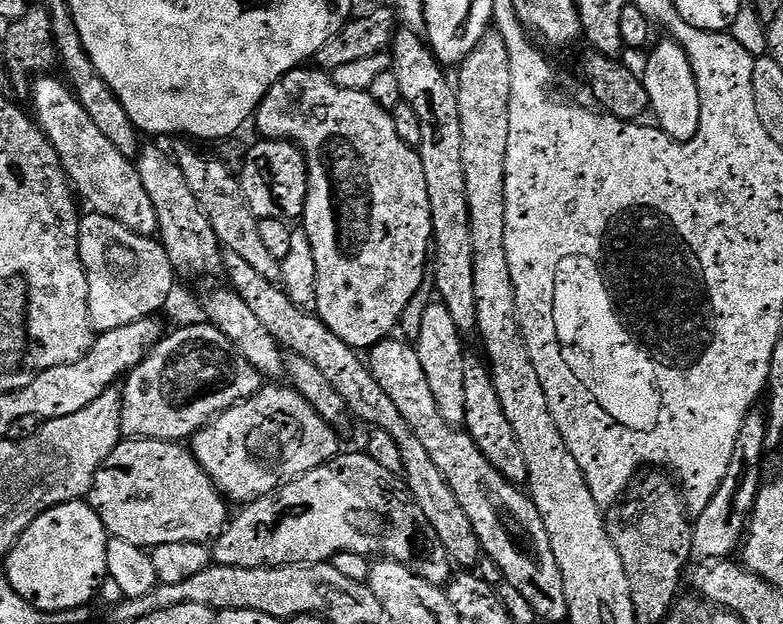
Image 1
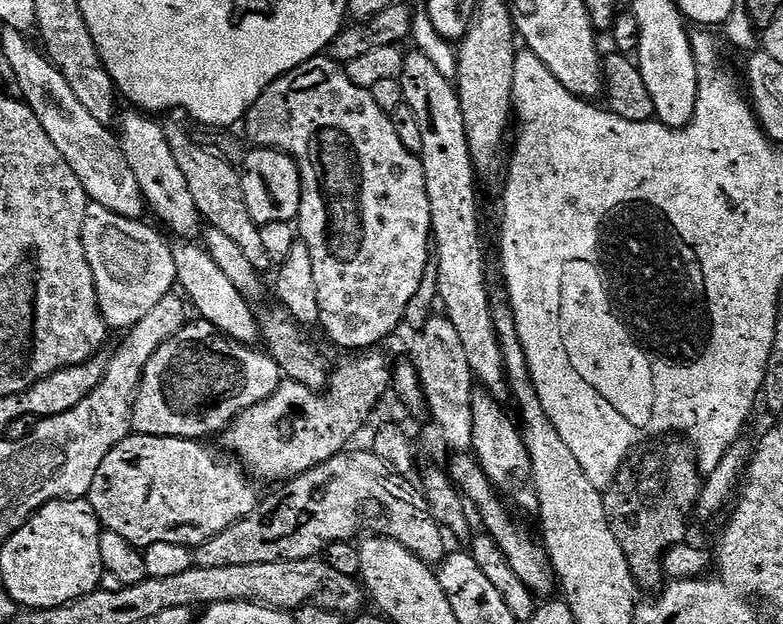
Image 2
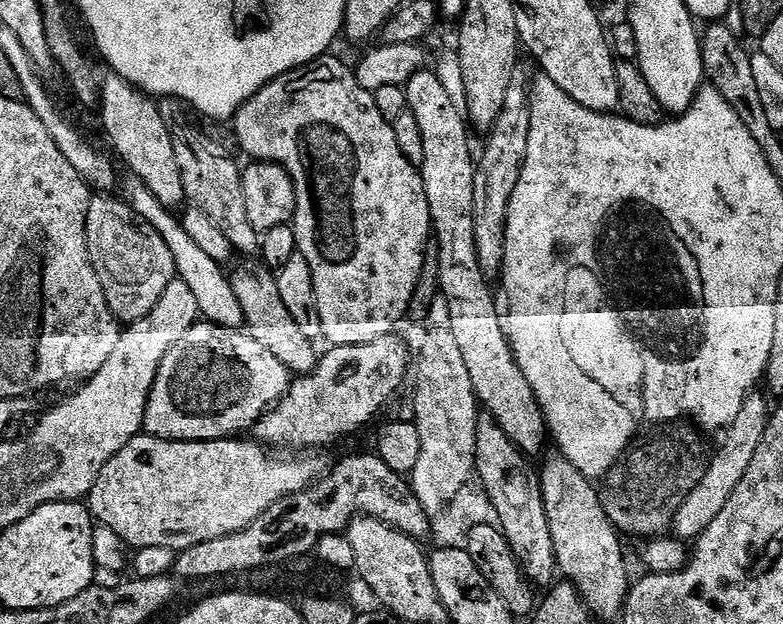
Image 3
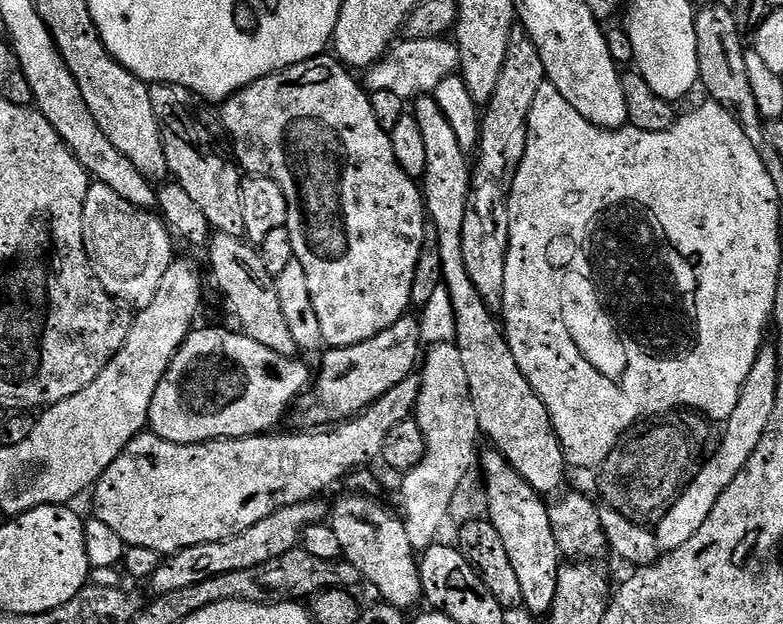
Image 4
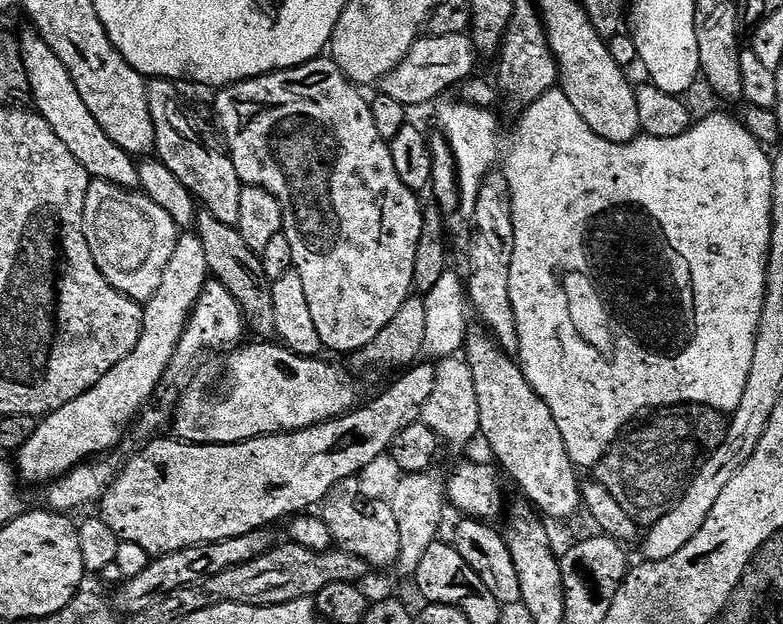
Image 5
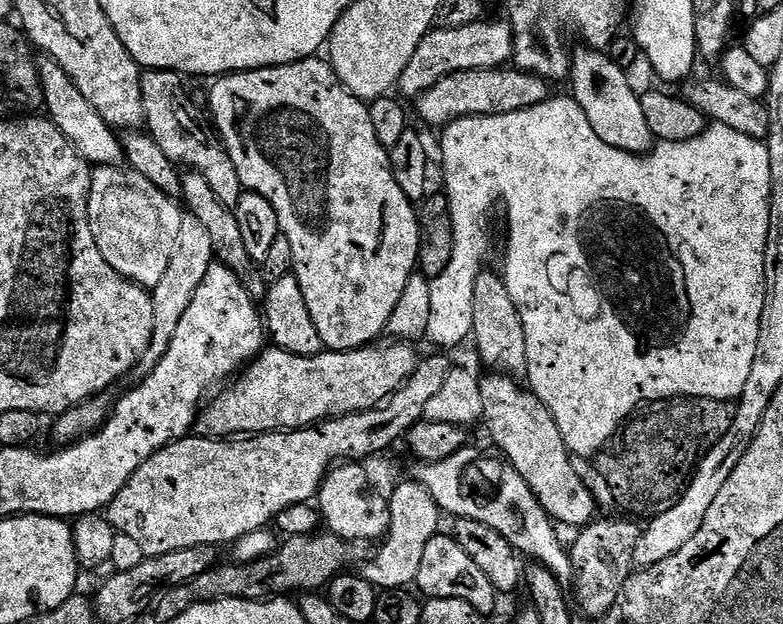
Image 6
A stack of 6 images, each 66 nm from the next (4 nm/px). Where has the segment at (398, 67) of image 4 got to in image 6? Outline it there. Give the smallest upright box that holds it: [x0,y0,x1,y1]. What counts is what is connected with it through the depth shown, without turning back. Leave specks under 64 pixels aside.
[398,19,514,98]

